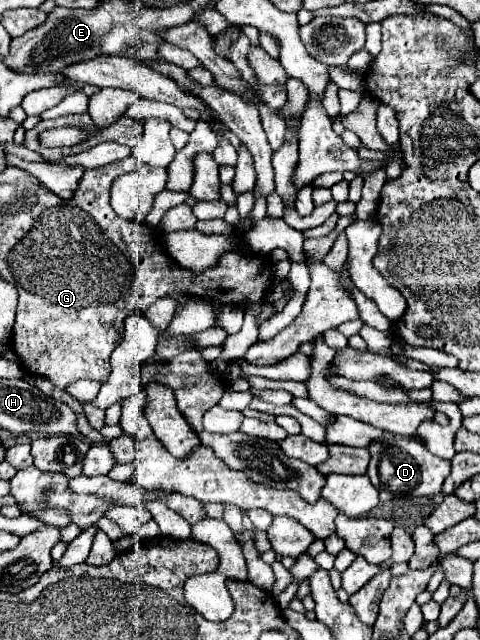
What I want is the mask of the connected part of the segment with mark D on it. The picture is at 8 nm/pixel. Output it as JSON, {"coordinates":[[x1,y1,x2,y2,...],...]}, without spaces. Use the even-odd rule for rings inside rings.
{"coordinates":[[385,431,385,435,381,439,371,441,367,449,371,453,367,475,371,483,377,487,381,501,389,501,393,497,435,495,441,491,447,473,451,473,451,463,447,459,429,453,427,447,419,443,415,437,405,437,405,435]]}

